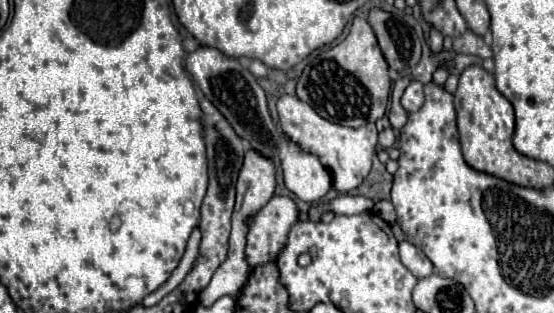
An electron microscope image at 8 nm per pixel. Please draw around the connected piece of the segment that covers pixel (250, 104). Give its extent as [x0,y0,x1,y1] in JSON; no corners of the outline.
[187,48,331,202]

